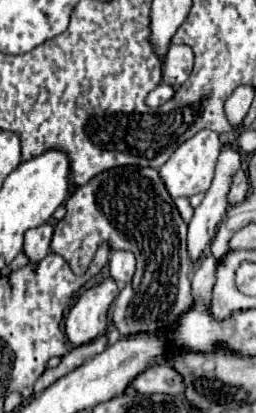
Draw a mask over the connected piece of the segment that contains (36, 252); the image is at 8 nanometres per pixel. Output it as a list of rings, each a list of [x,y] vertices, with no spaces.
[[[41,224],[41,228],[33,228],[25,234],[23,252],[27,254],[31,264],[39,264],[49,254],[51,236],[53,236],[53,226],[51,224]]]

